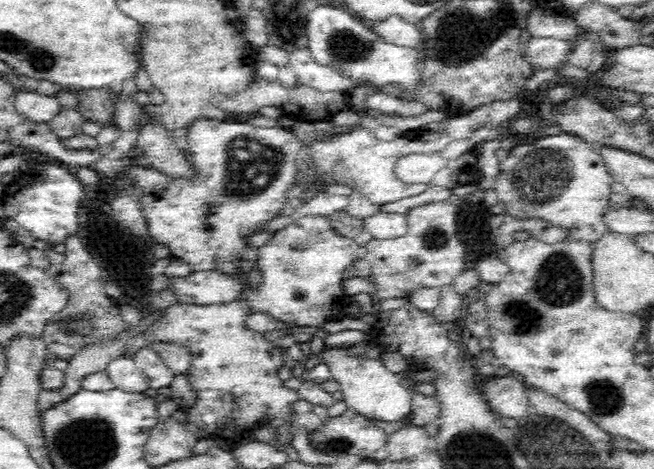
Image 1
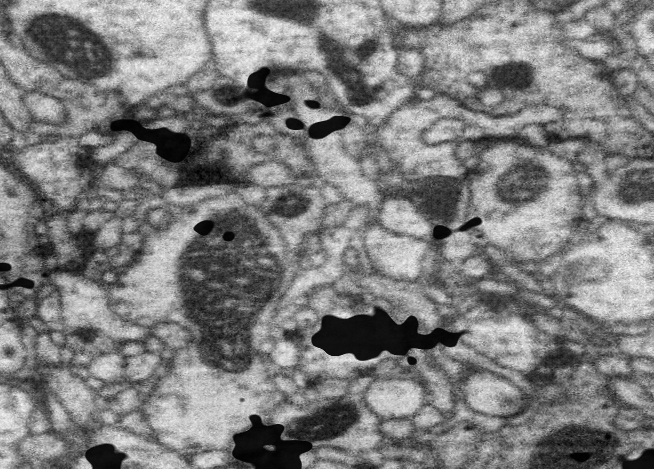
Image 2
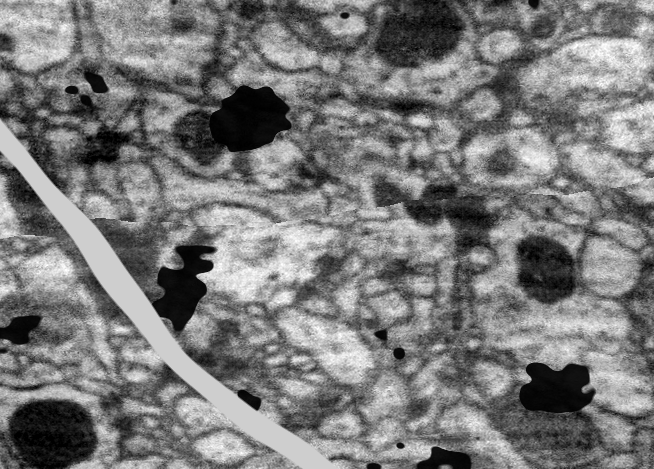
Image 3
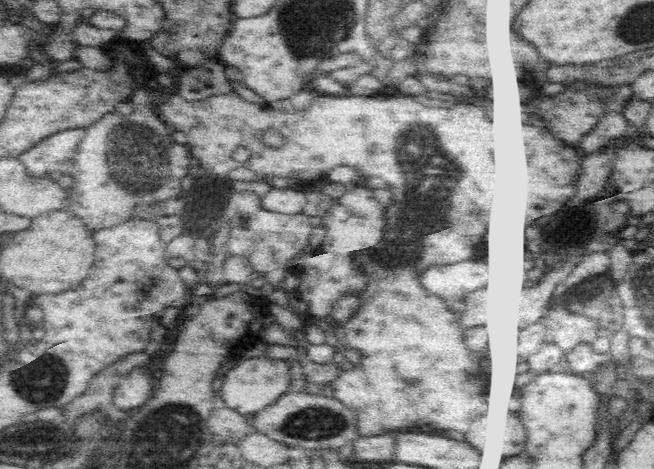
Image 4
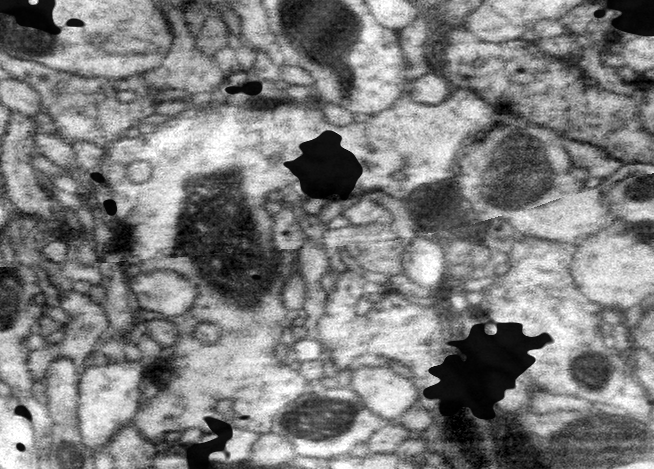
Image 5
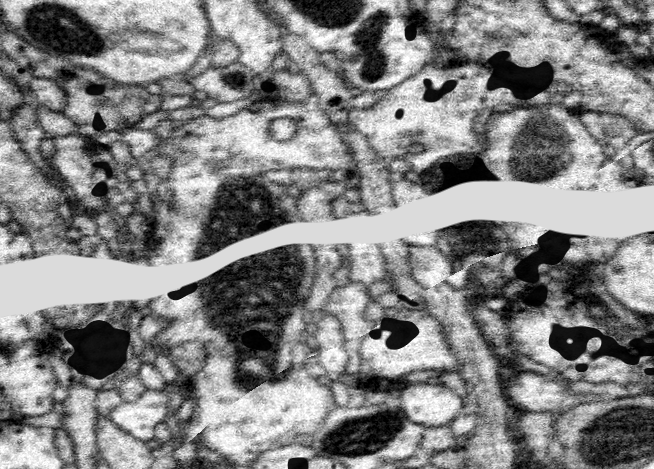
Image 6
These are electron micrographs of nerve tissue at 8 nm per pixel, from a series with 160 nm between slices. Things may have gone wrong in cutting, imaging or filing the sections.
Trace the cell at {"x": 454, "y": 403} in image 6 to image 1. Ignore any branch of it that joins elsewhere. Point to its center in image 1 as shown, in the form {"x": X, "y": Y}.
{"x": 372, "y": 391}

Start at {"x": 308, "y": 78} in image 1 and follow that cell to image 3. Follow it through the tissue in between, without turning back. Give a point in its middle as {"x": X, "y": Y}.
{"x": 280, "y": 49}

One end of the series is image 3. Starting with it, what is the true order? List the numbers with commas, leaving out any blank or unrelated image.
3, 1, 4, 5, 6, 2

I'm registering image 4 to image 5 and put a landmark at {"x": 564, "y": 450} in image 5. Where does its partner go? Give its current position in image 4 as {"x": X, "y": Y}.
{"x": 72, "y": 456}

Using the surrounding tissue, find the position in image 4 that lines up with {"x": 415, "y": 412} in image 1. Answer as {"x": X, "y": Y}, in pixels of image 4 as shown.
{"x": 226, "y": 393}

